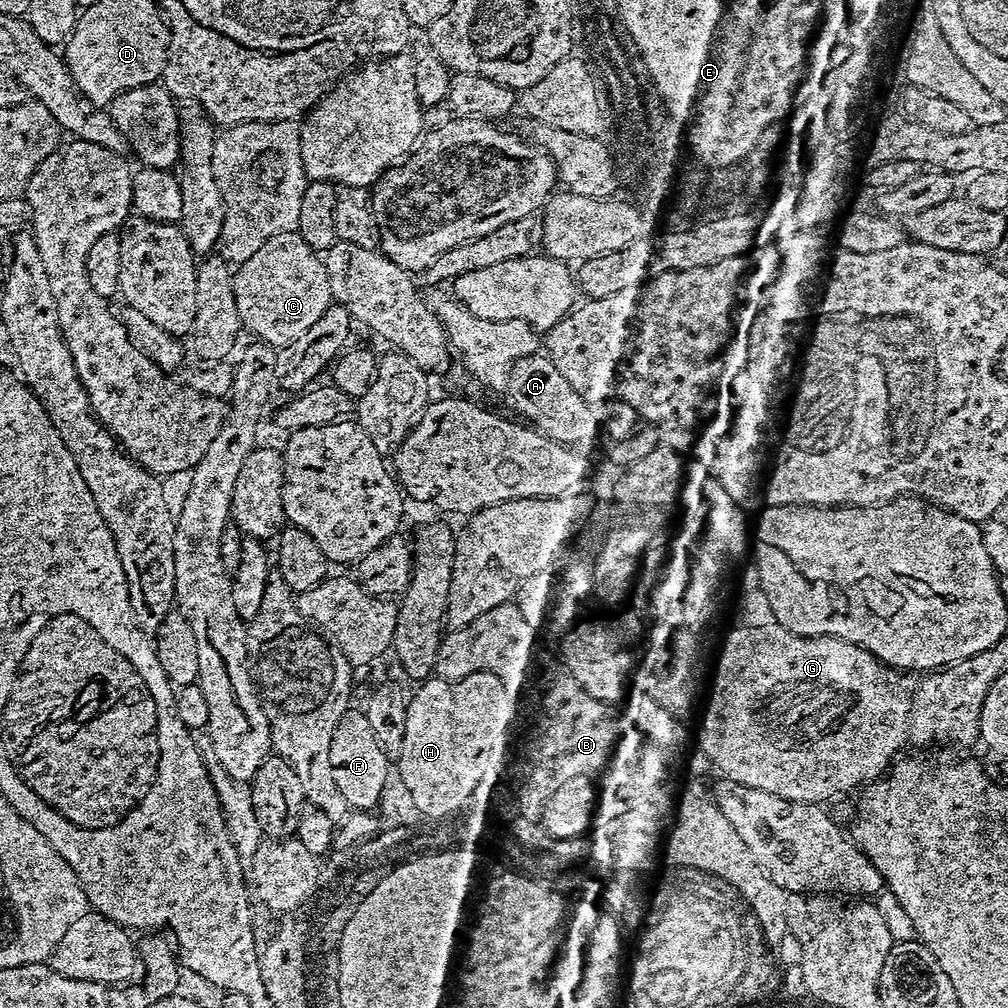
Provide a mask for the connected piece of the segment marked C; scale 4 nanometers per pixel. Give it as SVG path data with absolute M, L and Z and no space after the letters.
M299 231L270 238L251 258L239 264L232 276L232 293L241 329L277 350L306 334L333 303L324 261L305 243Z

